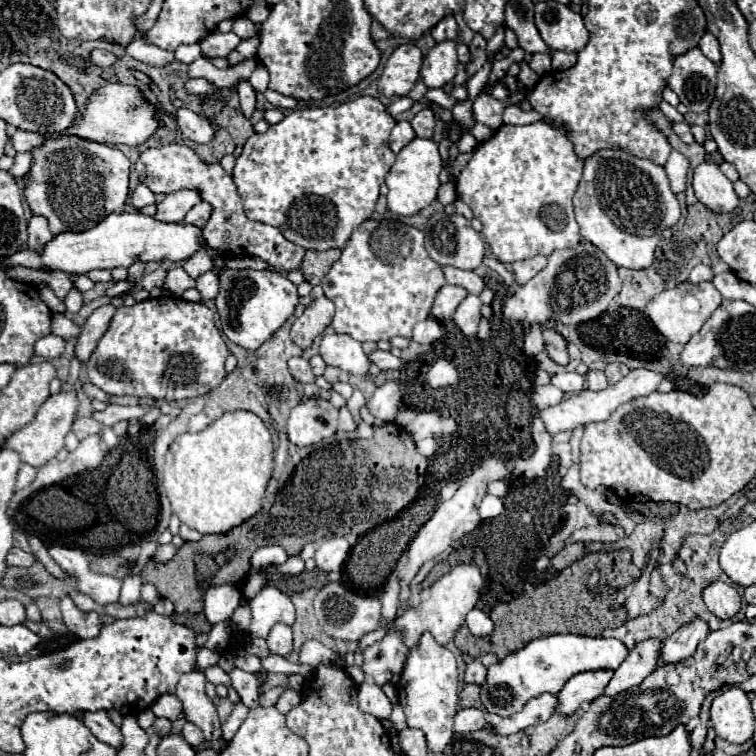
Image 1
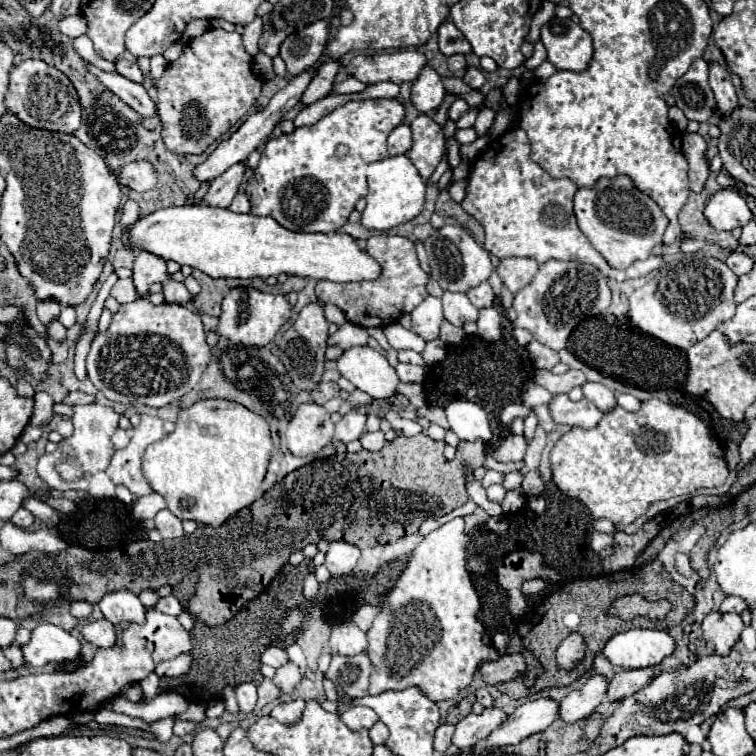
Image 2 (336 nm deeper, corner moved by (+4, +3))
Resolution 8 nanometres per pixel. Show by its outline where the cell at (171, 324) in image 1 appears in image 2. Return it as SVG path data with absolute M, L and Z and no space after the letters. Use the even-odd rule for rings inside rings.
M137 297L119 307L107 331L95 335L87 355L87 375L109 401L163 407L189 393L201 381L209 361L211 347L205 341L199 313L187 305L153 305Z

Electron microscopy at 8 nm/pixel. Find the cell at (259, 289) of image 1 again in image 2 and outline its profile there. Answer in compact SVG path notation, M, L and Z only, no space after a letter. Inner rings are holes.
M235 287L223 299L223 311L219 315L219 329L221 337L227 337L231 343L239 345L267 345L279 331L279 327L291 317L291 305L285 295L263 293L253 287Z

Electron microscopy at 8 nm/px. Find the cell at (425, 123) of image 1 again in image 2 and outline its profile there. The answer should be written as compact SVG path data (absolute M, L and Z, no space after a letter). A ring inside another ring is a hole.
M417 115L411 123L413 129L413 147L409 151L411 161L415 163L421 177L427 181L443 157L445 133L439 123L429 115Z

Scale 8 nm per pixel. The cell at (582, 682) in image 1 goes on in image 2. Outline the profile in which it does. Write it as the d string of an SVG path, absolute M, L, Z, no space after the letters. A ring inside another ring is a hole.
M551 697L527 701L513 715L509 715L507 721L499 725L499 729L495 729L491 737L487 737L487 741L475 745L473 751L489 749L495 745L517 745L525 737L547 729L557 717L559 717L559 701Z

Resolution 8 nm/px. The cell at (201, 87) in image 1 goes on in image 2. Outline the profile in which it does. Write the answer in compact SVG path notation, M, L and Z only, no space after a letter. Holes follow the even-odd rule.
M209 29L193 39L157 81L157 109L167 149L173 153L203 153L255 105L261 85L263 81L253 73L253 57L245 53L237 31Z

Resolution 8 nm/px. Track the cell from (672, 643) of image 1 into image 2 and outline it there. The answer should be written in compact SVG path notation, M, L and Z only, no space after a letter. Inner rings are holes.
M643 667L643 669L629 669L629 671L621 671L611 679L611 685L607 689L609 699L611 701L619 701L627 695L637 693L639 689L643 689L645 685L649 685L649 681L657 675L657 667Z

